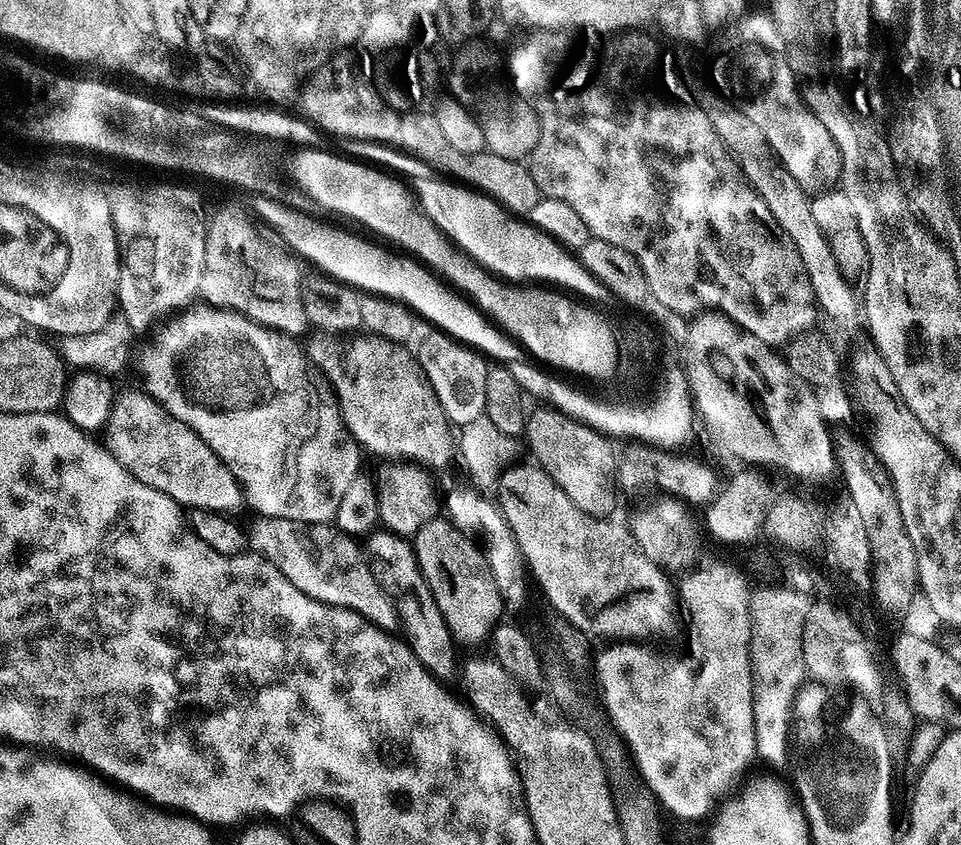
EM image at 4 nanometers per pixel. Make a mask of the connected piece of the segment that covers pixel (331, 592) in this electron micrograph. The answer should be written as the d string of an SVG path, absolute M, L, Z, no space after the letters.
M260 516L257 521L252 534L250 530L251 551L278 566L302 594L336 608L349 608L376 628L392 630L400 624L395 600L379 584L361 545L359 548L353 537L339 532L331 523L307 524L269 516Z

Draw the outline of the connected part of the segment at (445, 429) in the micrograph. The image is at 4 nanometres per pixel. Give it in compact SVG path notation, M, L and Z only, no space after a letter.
M369 334L365 340L356 340L360 338L352 338L349 344L343 344L345 341L340 338L320 338L316 345L310 351L310 360L313 365L322 373L323 379L329 388L332 389L332 395L336 398L336 405L340 408L340 417L344 420L344 429L348 431L348 435L360 446L365 453L368 452L372 456L381 456L379 459L384 462L411 462L425 470L433 470L432 468L448 468L452 464L452 456L454 460L454 431L453 425L450 423L448 416L442 410L432 388L429 387L424 373L421 372L416 357L407 347L400 344L394 344L382 337Z

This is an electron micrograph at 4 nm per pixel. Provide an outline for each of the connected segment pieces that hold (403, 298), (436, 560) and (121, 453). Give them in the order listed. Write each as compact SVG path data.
M268 194L253 196L256 197L252 200L252 208L250 207L251 215L265 229L273 228L301 261L309 260L316 267L313 269L319 270L323 275L330 276L342 284L349 284L361 293L373 292L376 298L387 298L407 306L417 317L425 316L439 331L448 333L452 339L459 340L460 343L468 345L469 348L493 361L516 360L522 355L521 349L479 308L473 306L451 287L441 283L429 269L415 259L404 254L391 256L387 252L389 251L387 247L371 239L359 240L358 237L351 236L340 228L331 228L330 225L323 224L322 221L315 220L314 217L307 216L306 213L299 212L298 209L291 208L280 200L271 200Z
M447 518L426 521L411 537L410 543L422 578L426 580L453 637L460 642L469 640L472 644L487 641L495 624L503 617L500 615L506 612L506 605L490 574L481 545L460 532Z
M147 391L117 395L106 425L106 447L138 482L162 490L185 509L201 508L221 514L233 514L245 507L244 490L232 471L206 446L206 442L186 422L174 418Z

